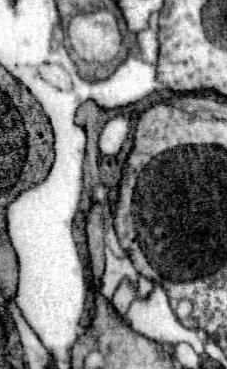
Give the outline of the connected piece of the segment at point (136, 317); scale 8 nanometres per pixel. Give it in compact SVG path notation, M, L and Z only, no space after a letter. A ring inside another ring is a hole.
M154 283L150 295L146 295L144 299L132 301L132 305L128 307L126 319L136 333L148 339L154 339L158 343L178 345L182 341L196 339L196 329L184 327L182 321L186 317L174 315L175 310L170 309L166 291Z

